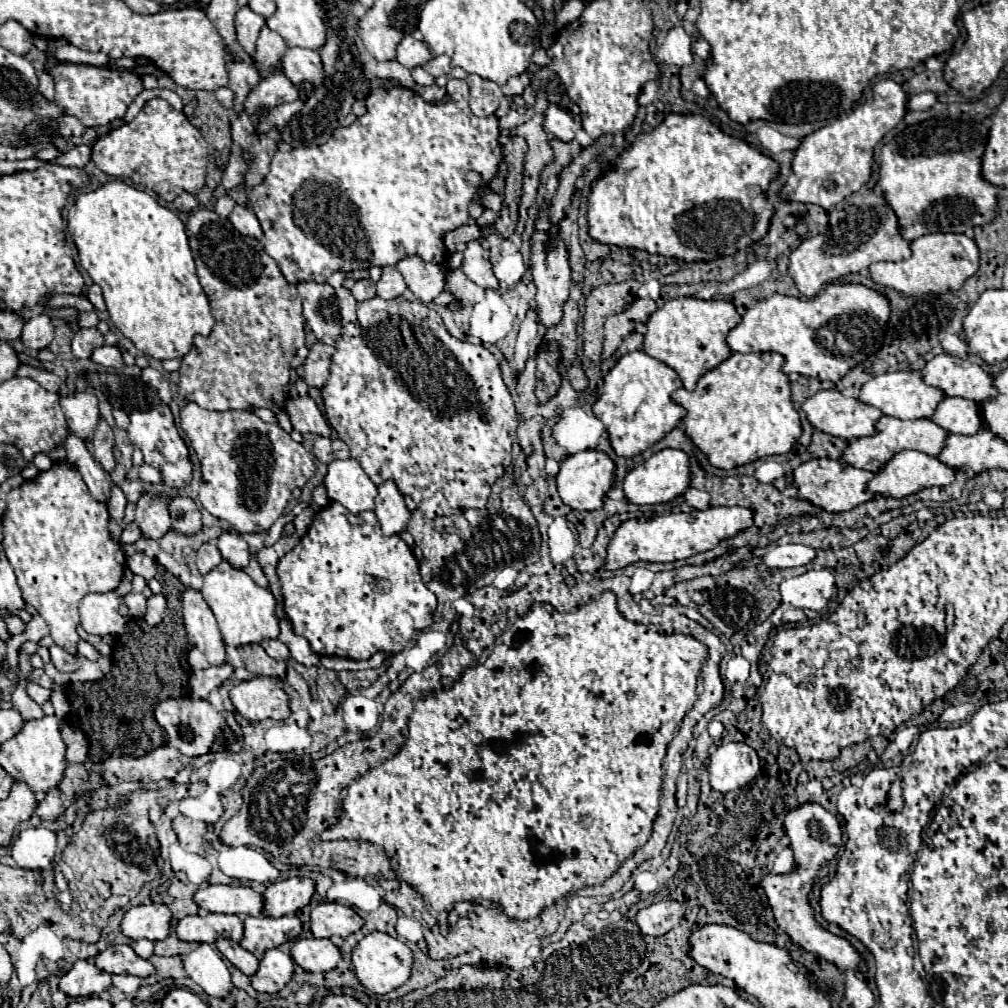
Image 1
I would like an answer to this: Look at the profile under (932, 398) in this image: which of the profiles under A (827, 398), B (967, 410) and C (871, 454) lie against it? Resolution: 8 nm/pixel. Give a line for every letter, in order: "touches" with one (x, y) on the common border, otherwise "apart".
A: touches (871, 405)
B: touches (937, 406)
C: touches (906, 419)

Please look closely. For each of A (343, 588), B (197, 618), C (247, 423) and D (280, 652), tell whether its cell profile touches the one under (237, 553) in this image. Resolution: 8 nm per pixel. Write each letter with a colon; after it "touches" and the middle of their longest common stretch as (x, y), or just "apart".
A: apart
B: apart
C: touches (235, 531)
D: apart

